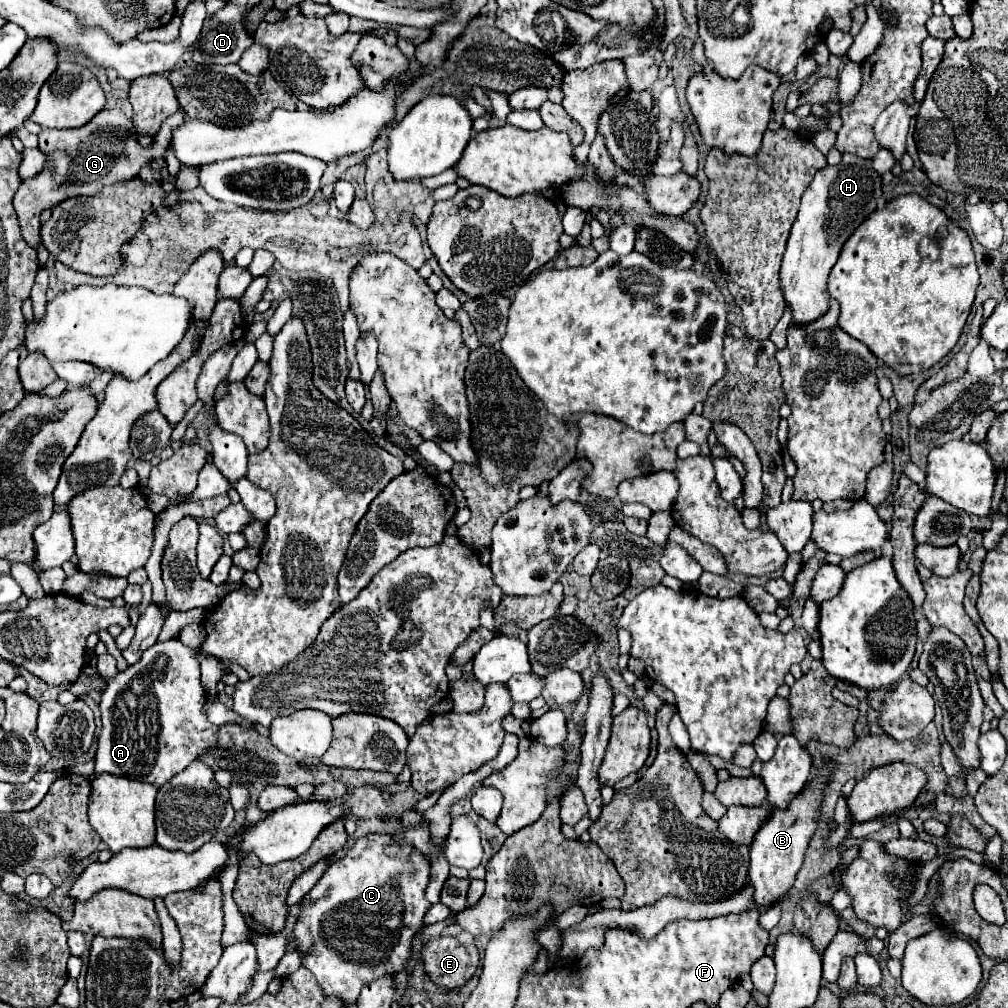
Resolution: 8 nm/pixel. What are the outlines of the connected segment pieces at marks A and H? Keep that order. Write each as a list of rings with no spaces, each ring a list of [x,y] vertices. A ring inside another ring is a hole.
[[[168,639],[148,647],[142,653],[140,661],[110,679],[106,691],[102,693],[102,733],[94,759],[94,775],[100,777],[104,773],[110,773],[116,777],[146,781],[156,787],[162,787],[176,773],[188,767],[198,755],[202,755],[206,747],[212,747],[216,743],[218,727],[206,721],[202,711],[204,701],[206,691],[200,683],[200,661],[194,649],[182,645],[182,641],[178,639]]]
[[[844,153],[838,165],[826,165],[814,175],[810,187],[802,195],[800,211],[792,225],[780,269],[784,299],[792,307],[796,325],[810,323],[828,309],[826,281],[830,269],[838,261],[846,239],[878,207],[880,197],[882,175],[872,167],[872,159]]]

